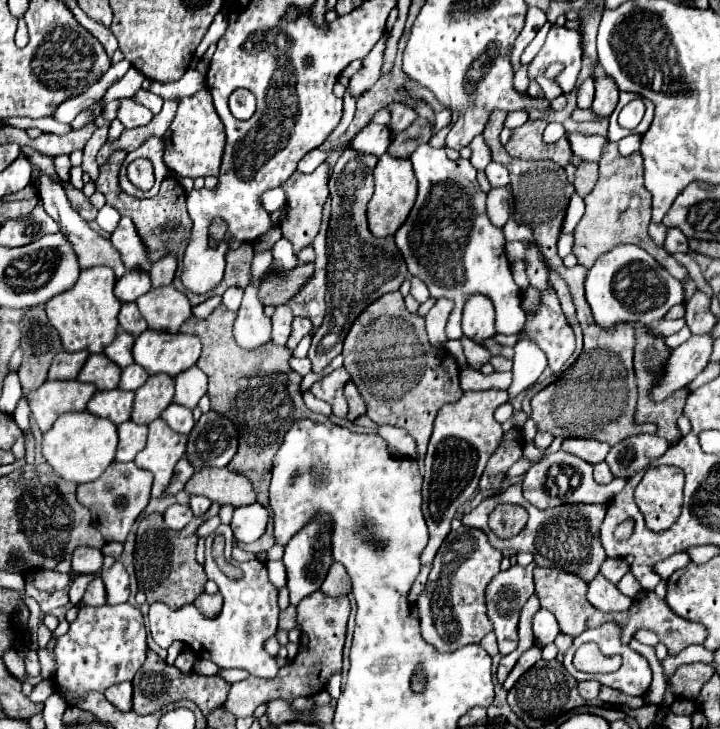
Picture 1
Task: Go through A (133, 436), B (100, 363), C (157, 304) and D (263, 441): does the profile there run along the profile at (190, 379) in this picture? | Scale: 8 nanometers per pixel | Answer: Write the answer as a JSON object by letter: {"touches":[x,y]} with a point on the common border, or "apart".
{"A":"apart","B":"apart","C":"apart","D":{"touches":[205,375]}}

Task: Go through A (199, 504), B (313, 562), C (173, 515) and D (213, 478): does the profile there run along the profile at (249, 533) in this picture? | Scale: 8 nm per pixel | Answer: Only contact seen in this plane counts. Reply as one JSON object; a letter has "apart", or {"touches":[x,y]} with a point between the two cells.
{"A":"apart","B":"apart","C":"apart","D":{"touches":[246,505]}}

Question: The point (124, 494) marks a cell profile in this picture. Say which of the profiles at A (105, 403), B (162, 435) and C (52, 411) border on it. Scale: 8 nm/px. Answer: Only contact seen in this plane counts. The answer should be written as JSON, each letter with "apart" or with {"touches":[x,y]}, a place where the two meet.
{"A":"apart","B":{"touches":[146,470]},"C":"apart"}

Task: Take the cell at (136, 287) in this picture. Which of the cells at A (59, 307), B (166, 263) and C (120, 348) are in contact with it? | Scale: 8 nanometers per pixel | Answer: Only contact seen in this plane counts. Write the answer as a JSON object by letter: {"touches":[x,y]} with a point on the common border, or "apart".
{"A":{"touches":[115,294]},"B":{"touches":[150,279]},"C":"apart"}

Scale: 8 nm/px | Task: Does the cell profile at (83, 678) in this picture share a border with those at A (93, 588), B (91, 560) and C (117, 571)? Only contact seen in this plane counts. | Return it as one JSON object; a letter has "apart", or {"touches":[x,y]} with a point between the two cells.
{"A":{"touches":[95,606]},"B":"apart","C":{"touches":[116,604]}}

